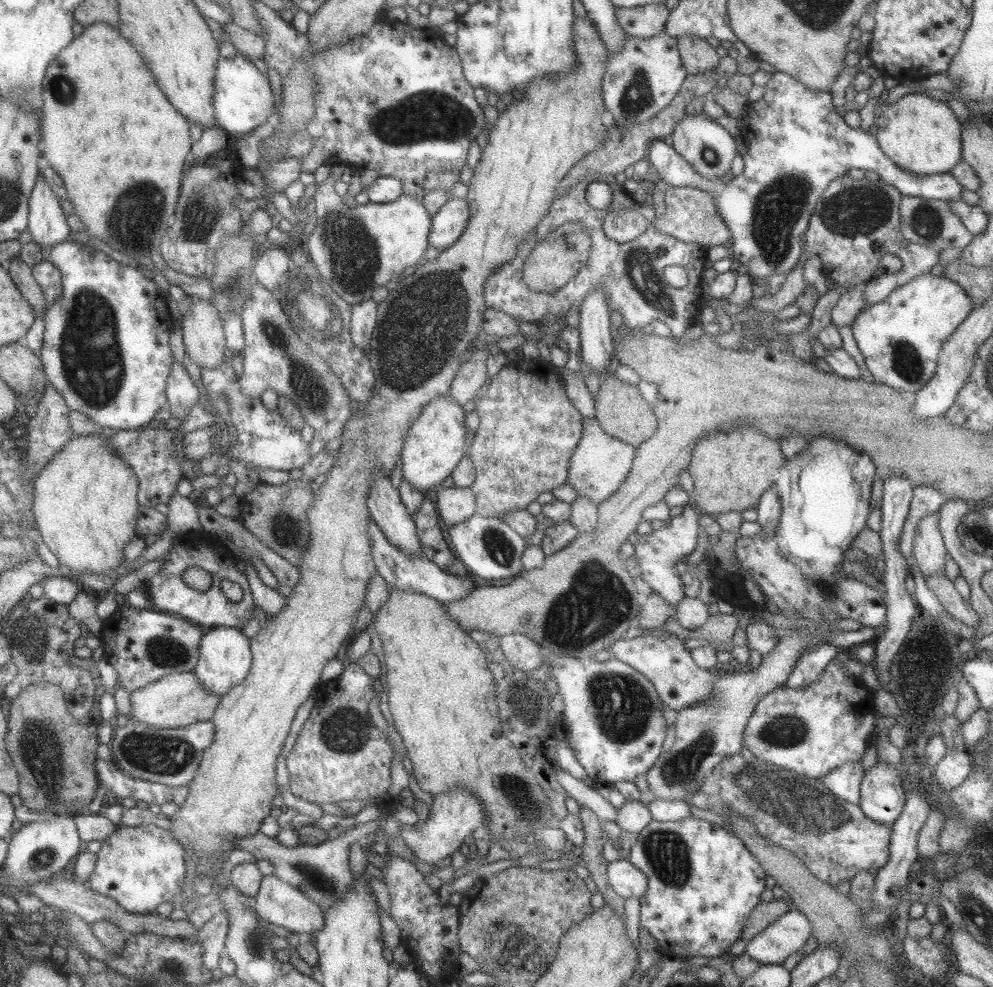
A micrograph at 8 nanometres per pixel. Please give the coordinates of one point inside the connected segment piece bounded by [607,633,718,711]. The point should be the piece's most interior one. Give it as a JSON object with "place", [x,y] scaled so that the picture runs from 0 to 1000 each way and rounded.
{"place":[671,672]}

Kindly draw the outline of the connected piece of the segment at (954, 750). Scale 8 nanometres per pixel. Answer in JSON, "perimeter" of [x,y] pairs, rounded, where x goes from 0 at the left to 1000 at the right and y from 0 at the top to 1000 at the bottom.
{"perimeter":[[[954,724],[947,733],[947,745],[952,753],[952,766],[941,778],[941,788],[946,799],[955,803],[978,783],[978,763],[972,758],[968,746],[968,732]]]}

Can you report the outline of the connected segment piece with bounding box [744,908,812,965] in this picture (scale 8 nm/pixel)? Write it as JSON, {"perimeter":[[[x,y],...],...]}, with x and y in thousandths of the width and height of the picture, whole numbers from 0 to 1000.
{"perimeter":[[[797,920],[754,952],[749,966],[766,978],[787,977],[796,967],[804,965],[816,946],[818,936],[813,929]]]}

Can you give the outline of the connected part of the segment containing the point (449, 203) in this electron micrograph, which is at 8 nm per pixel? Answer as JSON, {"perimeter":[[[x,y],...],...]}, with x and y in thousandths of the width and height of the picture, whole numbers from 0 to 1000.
{"perimeter":[[[451,201],[435,219],[432,239],[430,239],[432,242],[430,252],[440,252],[440,254],[450,252],[456,247],[456,244],[464,239],[470,220],[469,202]]]}

